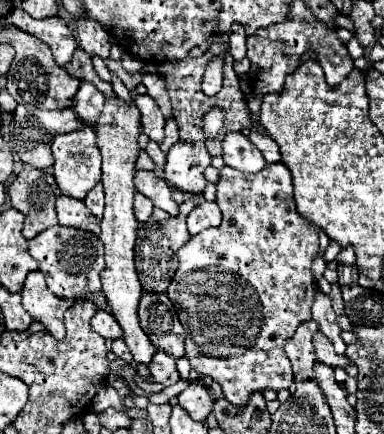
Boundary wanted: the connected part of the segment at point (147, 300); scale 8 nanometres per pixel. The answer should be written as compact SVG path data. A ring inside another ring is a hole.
M143 291L139 301L139 321L141 329L157 349L169 353L175 359L185 355L185 333L173 303L165 293Z

